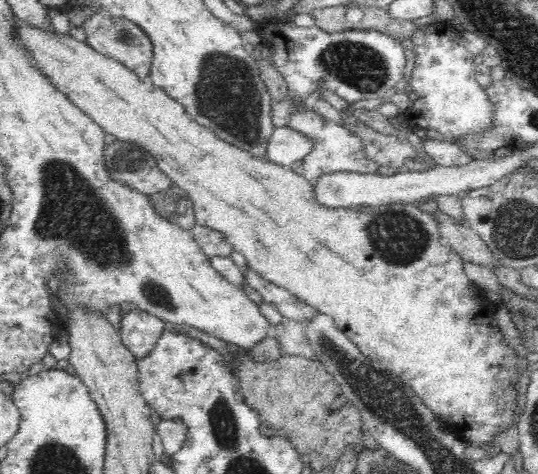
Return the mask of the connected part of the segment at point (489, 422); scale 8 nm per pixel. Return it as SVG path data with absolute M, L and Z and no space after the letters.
M16 19L16 21L22 41L32 52L32 57L37 61L39 69L54 82L58 90L66 93L70 100L74 102L74 105L88 114L98 125L101 125L107 134L114 135L118 140L136 142L145 150L148 150L148 153L154 156L159 168L174 184L180 186L192 198L196 223L222 232L226 241L231 243L238 253L244 255L250 269L258 273L264 280L286 289L291 295L304 301L306 305L314 307L318 312L334 318L336 328L360 348L360 351L366 357L369 357L375 364L383 366L385 371L391 371L394 375L397 375L402 383L409 385L437 419L444 419L445 426L449 427L454 435L466 441L474 449L477 447L489 448L494 443L494 437L503 435L514 427L514 415L516 415L516 409L518 409L518 365L520 365L520 355L518 355L516 348L514 349L514 347L508 345L506 335L500 331L500 325L498 325L494 314L499 303L490 300L477 285L468 280L464 272L463 258L456 253L452 244L442 237L440 222L438 222L434 213L422 211L416 203L381 205L380 226L378 226L378 215L376 215L373 208L353 211L350 208L326 207L326 205L318 202L314 191L314 183L307 180L301 173L296 173L289 167L272 163L268 159L252 157L248 152L220 139L210 129L194 121L179 101L172 99L162 88L155 86L151 79L140 80L136 72L127 69L119 61L114 61L98 53L86 41L78 41L71 36L54 31L32 29L20 19Z

